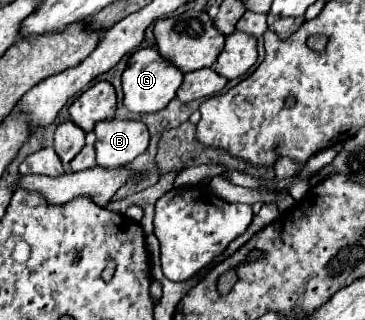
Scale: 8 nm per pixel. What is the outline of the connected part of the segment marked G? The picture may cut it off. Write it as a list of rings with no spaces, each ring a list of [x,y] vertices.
[[[146,47],[146,49],[138,49],[130,55],[128,65],[122,73],[122,89],[124,89],[124,105],[134,111],[134,113],[154,113],[164,109],[174,97],[178,87],[182,85],[182,71],[168,63],[156,47]]]

